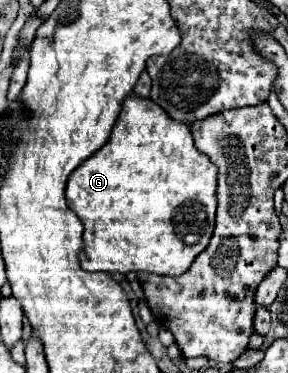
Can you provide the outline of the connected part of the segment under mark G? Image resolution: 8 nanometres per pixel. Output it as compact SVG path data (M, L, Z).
M127 96L109 142L89 156L67 182L67 204L85 226L85 248L79 256L81 268L109 274L145 270L161 276L181 276L207 248L209 238L213 236L217 208L215 190L217 166L193 146L189 126L169 118L165 110L149 98Z

